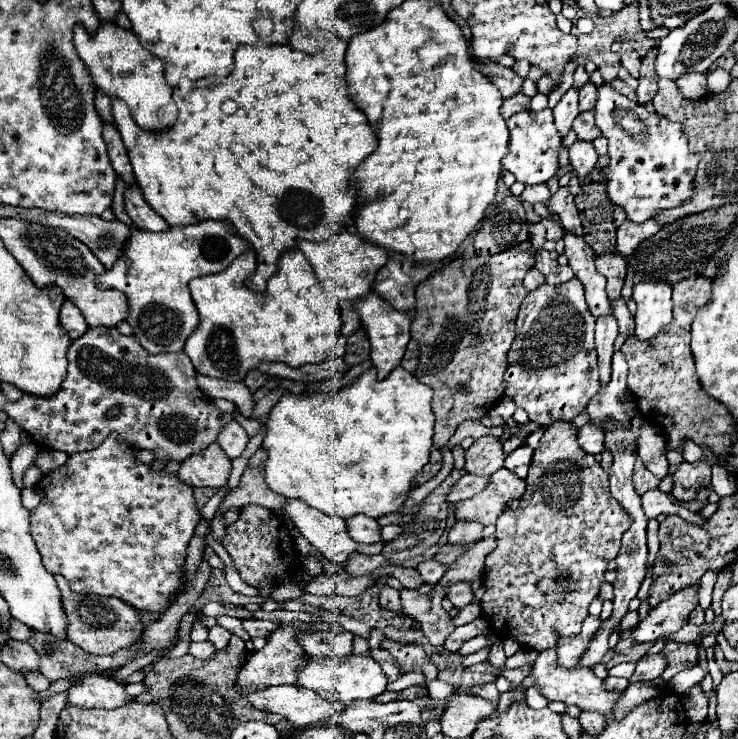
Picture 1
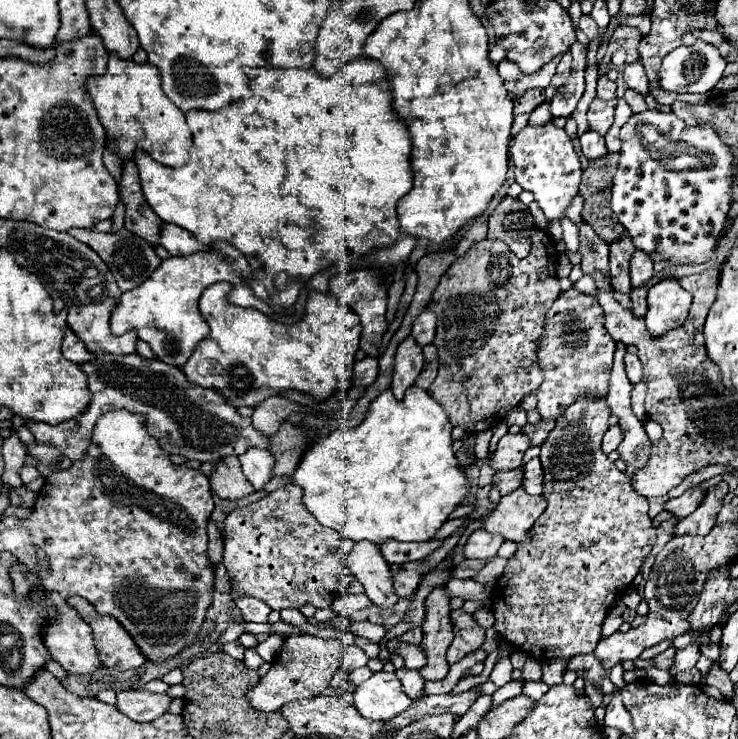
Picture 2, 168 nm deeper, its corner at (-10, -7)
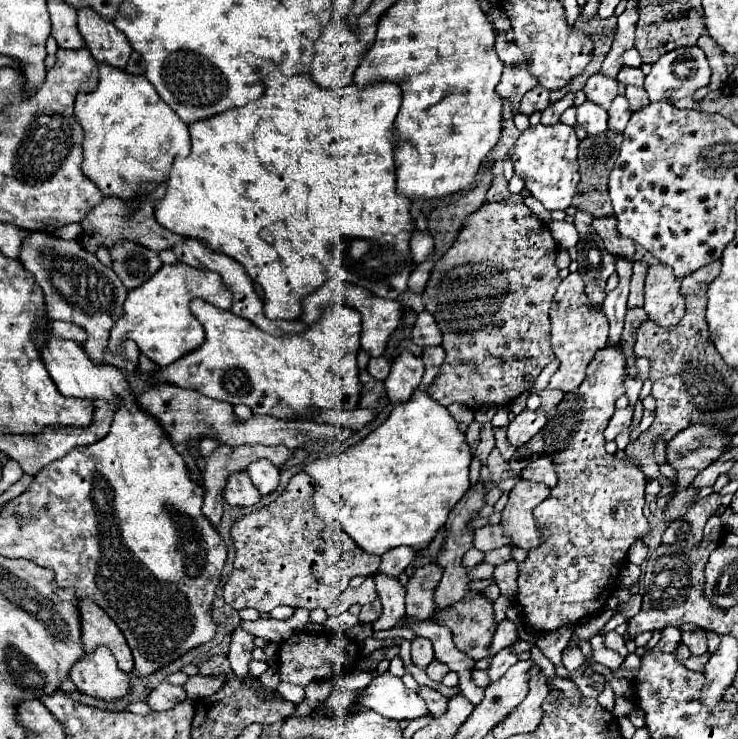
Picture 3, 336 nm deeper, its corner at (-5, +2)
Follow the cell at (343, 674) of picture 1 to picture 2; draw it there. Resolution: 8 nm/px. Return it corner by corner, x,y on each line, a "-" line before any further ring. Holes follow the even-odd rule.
373,673
371,679
361,683
355,691
355,707
365,719
389,721
411,705
401,681
395,673

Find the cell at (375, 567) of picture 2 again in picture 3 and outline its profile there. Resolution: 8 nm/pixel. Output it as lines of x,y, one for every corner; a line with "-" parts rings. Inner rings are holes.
374,574
374,584
378,598
384,606
382,616
374,622
374,630
390,630
406,614
404,610
404,586
398,578
388,578
386,574

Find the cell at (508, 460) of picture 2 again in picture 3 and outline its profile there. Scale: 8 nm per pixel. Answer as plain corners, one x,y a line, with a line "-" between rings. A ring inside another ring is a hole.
524,410
510,422
506,432
508,442
512,446
524,446
532,436
536,436
544,428
544,424
546,424
546,414

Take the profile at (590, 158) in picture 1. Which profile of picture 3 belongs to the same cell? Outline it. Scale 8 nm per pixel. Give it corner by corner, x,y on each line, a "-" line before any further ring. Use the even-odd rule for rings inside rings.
584,102
582,106
578,106
578,126
584,126
588,136
596,136
608,130
608,112
602,110
600,106
596,106
594,102

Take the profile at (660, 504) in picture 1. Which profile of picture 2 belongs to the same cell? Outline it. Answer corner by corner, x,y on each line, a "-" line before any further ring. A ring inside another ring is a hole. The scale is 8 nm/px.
695,485
691,489
687,489
681,497
669,499
665,509
669,513
673,513
675,517
687,517
687,515
691,515
699,507
699,503
705,499
705,495
707,495
707,489
701,487
701,485

